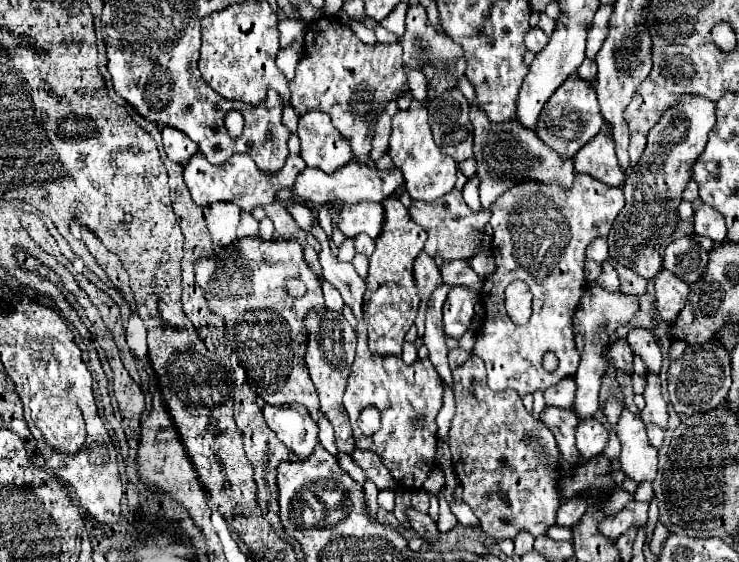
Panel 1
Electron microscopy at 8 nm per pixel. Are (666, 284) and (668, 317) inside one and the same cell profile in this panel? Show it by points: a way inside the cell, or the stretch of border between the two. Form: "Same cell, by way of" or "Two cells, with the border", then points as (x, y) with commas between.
Same cell, by way of (675, 300)

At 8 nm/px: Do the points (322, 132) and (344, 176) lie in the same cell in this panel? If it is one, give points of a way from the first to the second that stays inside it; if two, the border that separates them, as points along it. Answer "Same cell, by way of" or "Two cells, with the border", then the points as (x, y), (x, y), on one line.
Two cells, with the border (307, 167), (322, 169), (325, 173), (333, 173), (333, 171), (339, 169), (340, 166), (348, 165), (350, 162), (352, 162)

